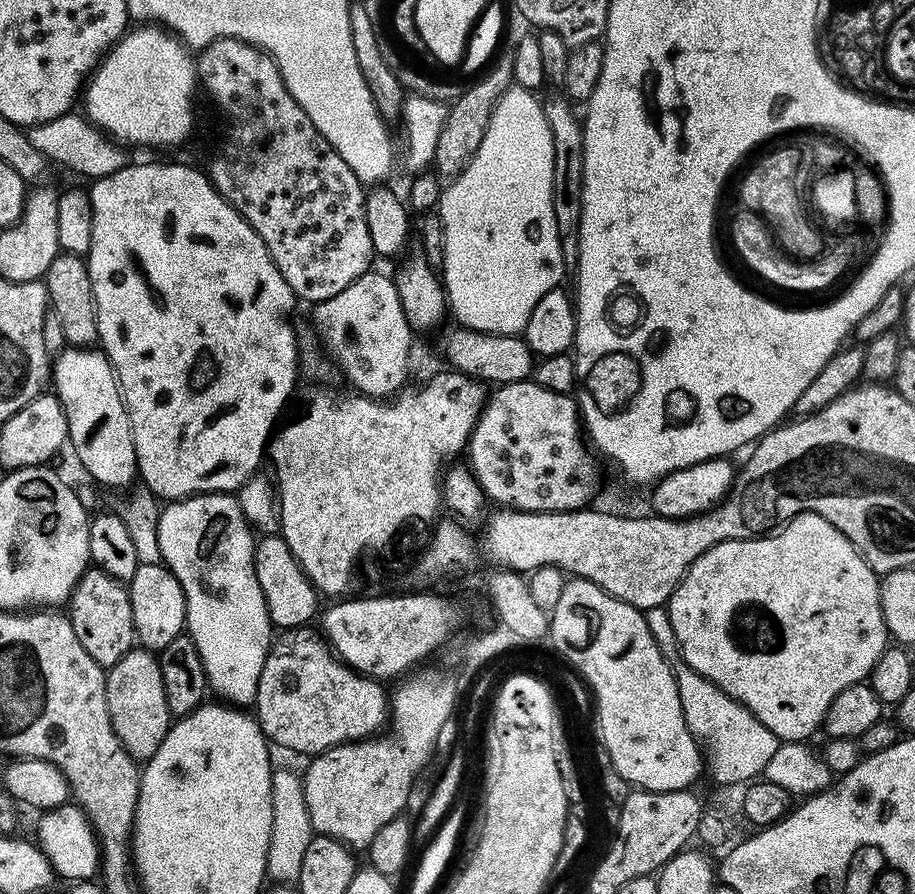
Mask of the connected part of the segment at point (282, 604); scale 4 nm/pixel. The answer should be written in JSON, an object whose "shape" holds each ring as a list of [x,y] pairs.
{"shape":[[[273,534],[256,542],[256,573],[258,586],[262,586],[262,594],[266,598],[268,617],[272,619],[277,629],[287,630],[311,625],[312,619],[317,619],[316,599],[318,593],[302,565],[296,561],[294,553],[288,549],[283,536]]]}

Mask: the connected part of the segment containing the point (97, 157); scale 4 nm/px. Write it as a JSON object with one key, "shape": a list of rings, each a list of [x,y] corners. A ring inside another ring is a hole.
{"shape":[[[76,112],[60,115],[50,122],[33,125],[27,133],[31,145],[42,153],[45,159],[59,160],[64,167],[88,176],[90,180],[112,176],[128,164],[125,147],[102,132],[87,117]]]}

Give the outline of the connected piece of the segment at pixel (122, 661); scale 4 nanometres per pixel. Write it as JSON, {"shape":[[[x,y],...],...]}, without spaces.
{"shape":[[[133,646],[129,652],[122,654],[113,668],[107,669],[104,685],[106,686],[106,706],[110,710],[110,722],[114,726],[114,734],[118,734],[120,744],[137,762],[147,762],[162,746],[168,729],[174,723],[174,715],[167,705],[166,691],[162,682],[160,661],[155,651],[143,646]]]}

